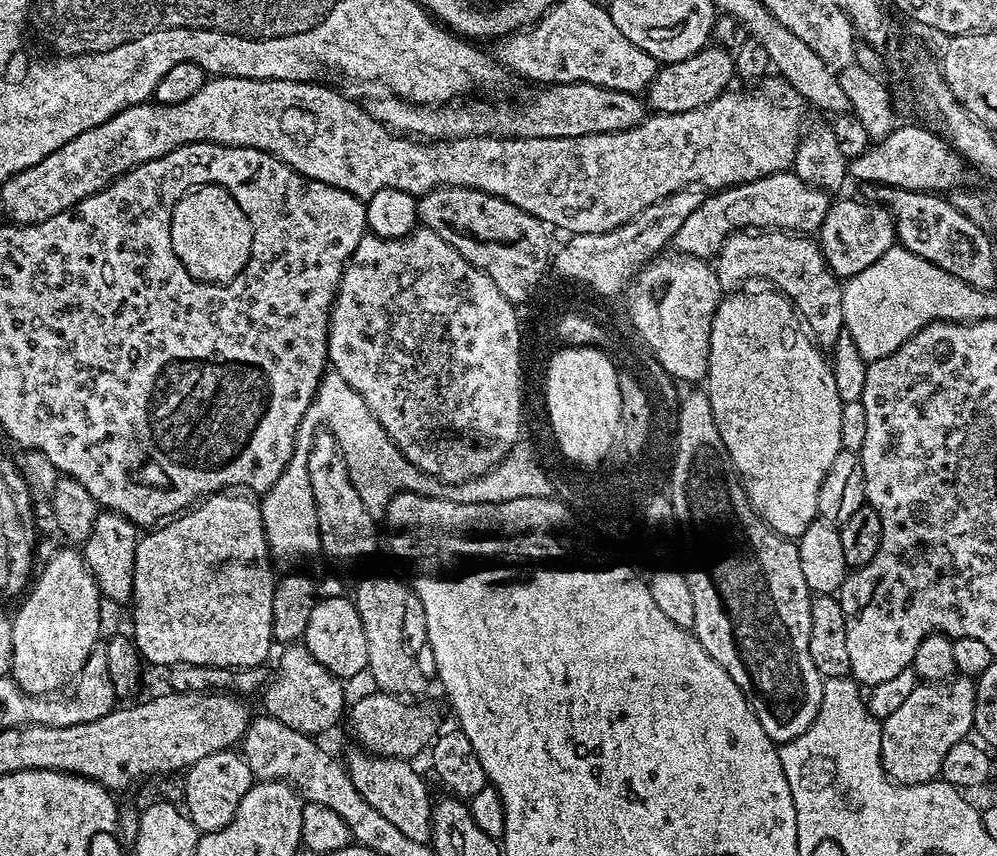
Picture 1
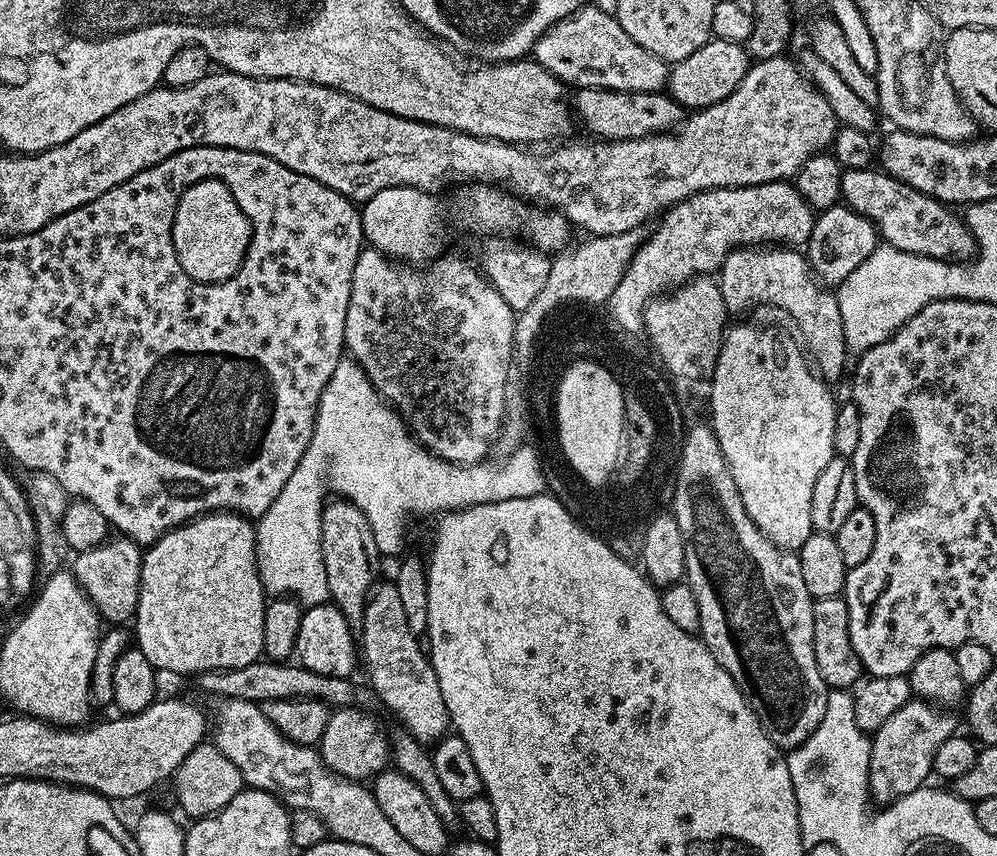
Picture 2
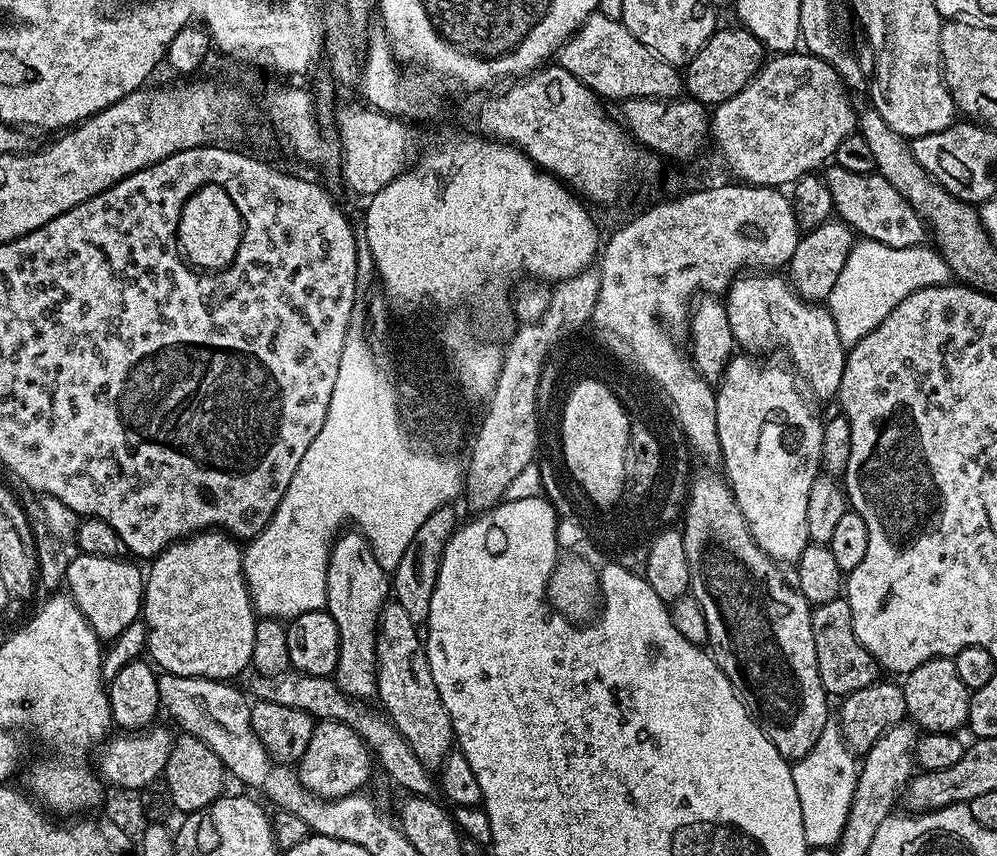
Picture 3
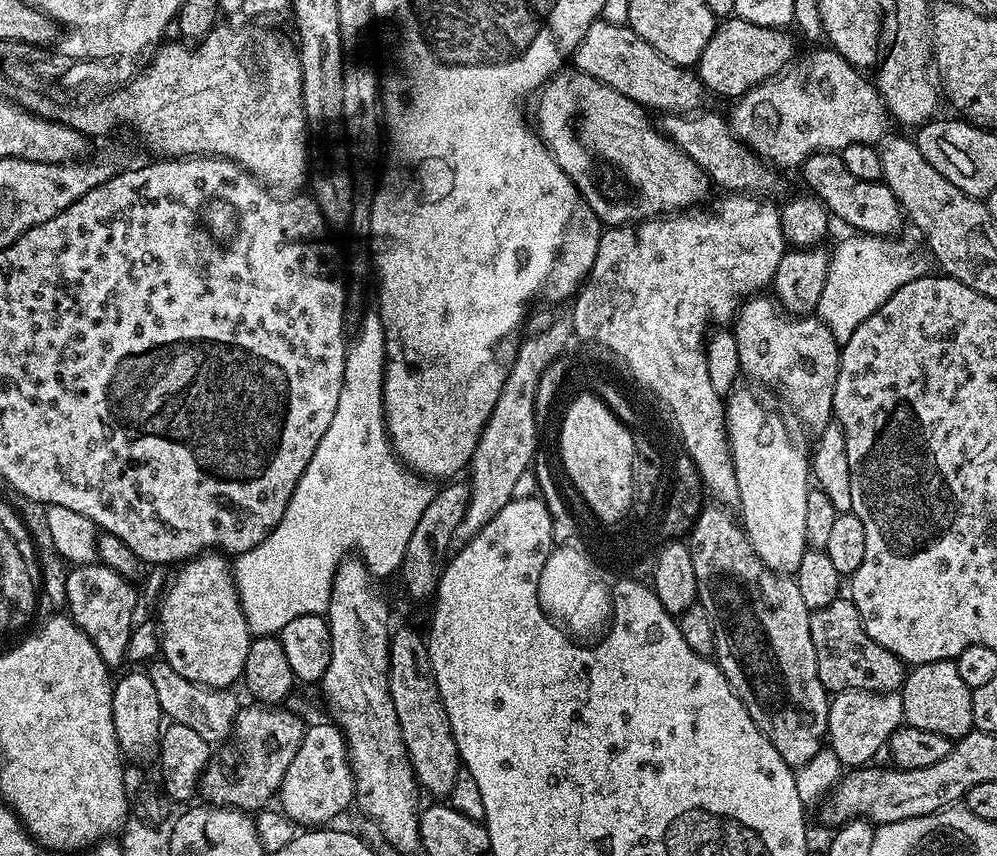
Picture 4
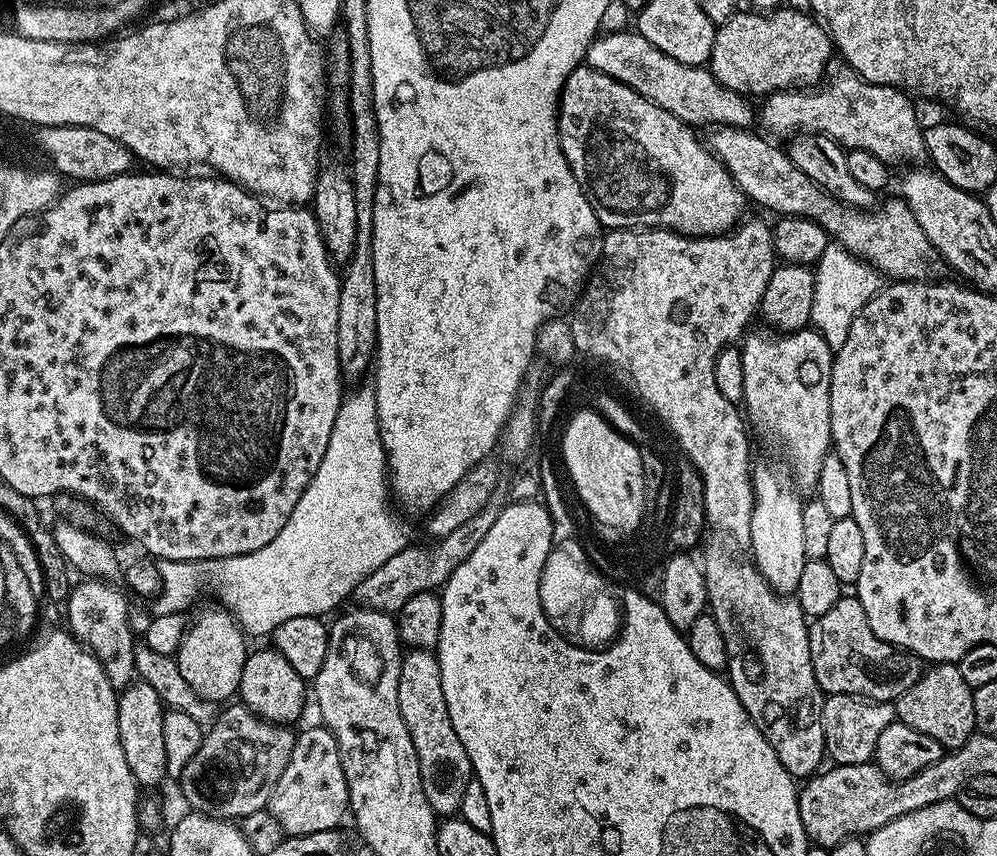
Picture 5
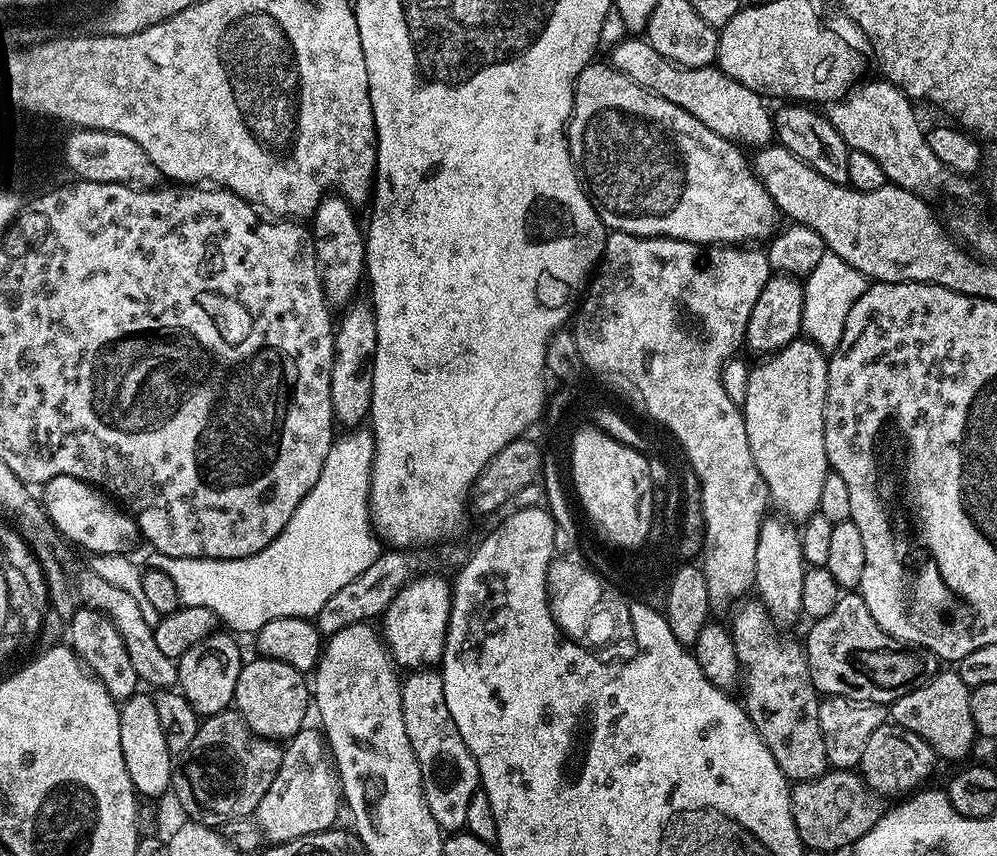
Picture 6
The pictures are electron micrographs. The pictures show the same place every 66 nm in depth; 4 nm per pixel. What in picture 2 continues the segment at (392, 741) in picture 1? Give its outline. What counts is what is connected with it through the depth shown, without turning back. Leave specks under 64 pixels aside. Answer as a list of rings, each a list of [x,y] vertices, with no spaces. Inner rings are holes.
[[[353,706],[337,708],[329,715],[326,730],[322,730],[318,751],[324,759],[324,765],[336,775],[344,776],[348,780],[368,782],[389,767],[390,736],[372,714],[371,711]]]

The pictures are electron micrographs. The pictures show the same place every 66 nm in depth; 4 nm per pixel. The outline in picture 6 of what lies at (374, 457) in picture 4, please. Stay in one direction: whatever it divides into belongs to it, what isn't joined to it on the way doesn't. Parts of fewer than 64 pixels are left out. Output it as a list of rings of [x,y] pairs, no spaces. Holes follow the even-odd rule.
[[[357,426],[343,434],[345,436],[337,435],[333,439],[330,454],[326,454],[326,462],[322,466],[322,474],[318,474],[318,482],[310,494],[302,498],[282,534],[278,534],[278,538],[274,538],[274,542],[270,542],[270,546],[258,554],[233,560],[153,555],[151,567],[157,572],[170,574],[180,595],[181,605],[206,606],[206,610],[214,610],[223,623],[225,620],[233,633],[255,634],[259,628],[266,626],[266,622],[274,622],[274,618],[316,617],[331,596],[338,594],[346,582],[354,582],[362,570],[367,570],[380,557],[382,544],[374,535],[372,514],[368,511],[368,491],[376,443],[372,440],[372,430],[368,426]]]

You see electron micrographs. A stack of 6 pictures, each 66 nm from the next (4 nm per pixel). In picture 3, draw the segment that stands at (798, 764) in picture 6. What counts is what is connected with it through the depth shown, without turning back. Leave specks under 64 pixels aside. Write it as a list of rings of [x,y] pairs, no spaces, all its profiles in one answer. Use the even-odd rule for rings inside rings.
[[[697,467],[691,473],[687,490],[687,501],[683,506],[682,531],[684,534],[684,545],[686,546],[686,562],[690,566],[690,574],[692,575],[690,592],[691,595],[696,597],[706,614],[707,647],[711,651],[713,660],[726,674],[729,682],[736,687],[736,695],[744,701],[744,705],[748,707],[749,712],[756,717],[757,724],[770,738],[770,742],[774,742],[778,754],[782,754],[784,759],[789,762],[795,762],[801,760],[806,754],[810,754],[814,742],[818,742],[822,730],[830,722],[830,716],[828,716],[828,700],[830,701],[830,696],[829,693],[824,691],[822,678],[818,674],[818,658],[816,657],[814,630],[812,629],[812,608],[798,586],[798,574],[795,567],[785,566],[781,561],[772,560],[760,549],[758,542],[754,542],[754,538],[750,534],[750,526],[734,498],[731,486],[728,485],[727,479],[719,471],[717,472],[712,468],[698,469]]]

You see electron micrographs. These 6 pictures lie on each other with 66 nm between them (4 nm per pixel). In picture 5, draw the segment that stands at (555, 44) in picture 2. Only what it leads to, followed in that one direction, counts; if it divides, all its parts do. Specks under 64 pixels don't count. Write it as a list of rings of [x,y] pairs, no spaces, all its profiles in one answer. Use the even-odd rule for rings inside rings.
[[[635,30],[606,32],[597,35],[588,48],[587,67],[598,70],[650,98],[662,110],[670,110],[674,118],[683,124],[699,126],[723,126],[726,128],[751,129],[754,124],[754,108],[751,108],[749,97],[722,86],[718,78],[707,67],[695,64],[683,64],[670,54],[662,54],[654,42],[646,42],[642,34]]]

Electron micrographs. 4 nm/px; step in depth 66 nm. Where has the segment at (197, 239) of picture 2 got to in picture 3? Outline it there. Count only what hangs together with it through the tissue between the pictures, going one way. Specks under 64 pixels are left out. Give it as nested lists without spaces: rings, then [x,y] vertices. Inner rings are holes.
[[[207,184],[184,204],[177,228],[177,245],[189,265],[204,272],[223,271],[233,263],[246,228],[237,204],[224,187]]]

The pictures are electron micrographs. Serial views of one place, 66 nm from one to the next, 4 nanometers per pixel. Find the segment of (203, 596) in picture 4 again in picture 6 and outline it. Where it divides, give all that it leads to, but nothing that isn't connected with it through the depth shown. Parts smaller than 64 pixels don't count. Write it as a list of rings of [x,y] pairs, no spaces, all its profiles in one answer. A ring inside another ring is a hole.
[[[217,630],[198,642],[186,654],[182,654],[176,669],[178,691],[190,702],[190,706],[201,717],[213,716],[225,711],[236,699],[238,674],[242,667],[237,637],[227,631]]]

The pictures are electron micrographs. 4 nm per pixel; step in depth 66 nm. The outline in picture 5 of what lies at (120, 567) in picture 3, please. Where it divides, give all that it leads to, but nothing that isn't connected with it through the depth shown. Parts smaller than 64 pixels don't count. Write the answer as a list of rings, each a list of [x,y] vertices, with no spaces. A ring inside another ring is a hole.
[[[80,578],[77,581],[73,588],[71,585],[66,596],[67,631],[92,653],[94,659],[102,666],[102,670],[106,670],[108,681],[116,689],[123,690],[137,679],[134,666],[137,645],[132,644],[132,624],[128,621],[128,600],[124,597],[125,589],[111,580]]]

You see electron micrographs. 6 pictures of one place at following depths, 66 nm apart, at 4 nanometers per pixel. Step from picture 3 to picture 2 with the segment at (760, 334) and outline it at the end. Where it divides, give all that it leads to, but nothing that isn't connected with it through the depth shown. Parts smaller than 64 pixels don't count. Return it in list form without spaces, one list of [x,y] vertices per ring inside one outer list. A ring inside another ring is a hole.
[[[788,246],[736,248],[724,260],[718,273],[718,283],[722,302],[726,302],[729,313],[744,312],[759,304],[773,304],[781,308],[800,327],[804,335],[803,347],[814,361],[815,371],[828,382],[841,379],[839,376],[844,372],[844,363],[850,357],[842,330],[842,310],[838,310],[836,292],[822,286],[821,281],[813,276],[803,251]]]

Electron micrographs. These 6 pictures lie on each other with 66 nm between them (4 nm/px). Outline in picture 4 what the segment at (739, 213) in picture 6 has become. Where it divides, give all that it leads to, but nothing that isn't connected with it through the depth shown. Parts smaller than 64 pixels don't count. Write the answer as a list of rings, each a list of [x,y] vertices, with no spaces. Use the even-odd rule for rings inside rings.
[[[575,66],[565,67],[540,89],[536,102],[535,131],[605,225],[624,226],[661,214],[683,212],[707,198],[710,181],[698,162],[691,160],[655,123],[648,121],[649,113],[641,104],[590,78],[590,74],[580,72]]]

